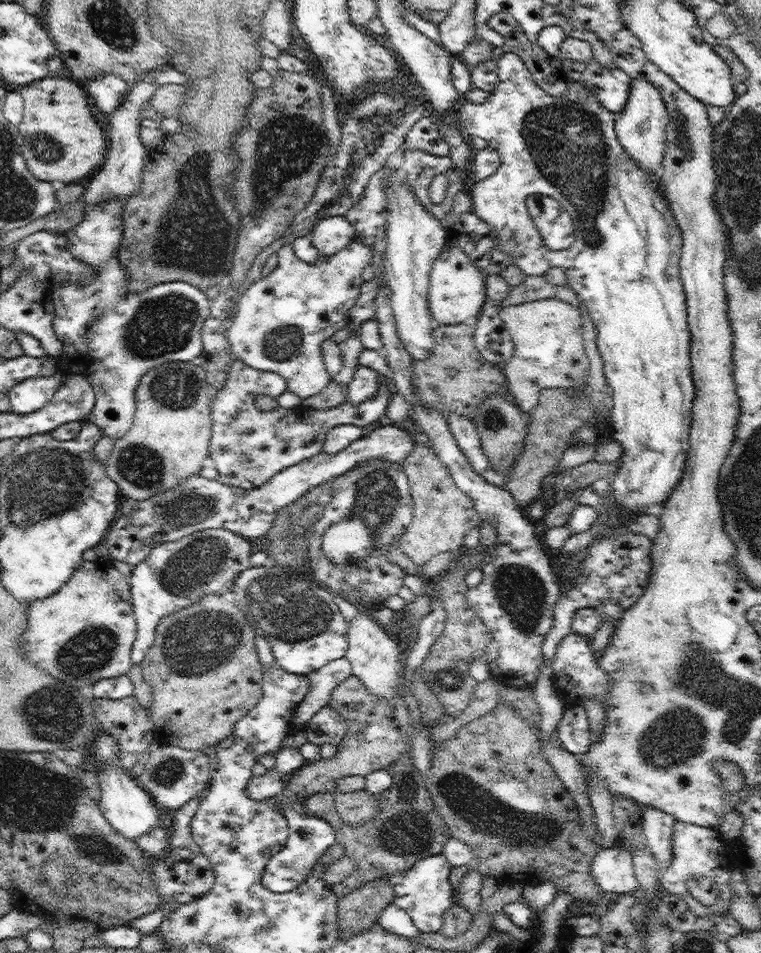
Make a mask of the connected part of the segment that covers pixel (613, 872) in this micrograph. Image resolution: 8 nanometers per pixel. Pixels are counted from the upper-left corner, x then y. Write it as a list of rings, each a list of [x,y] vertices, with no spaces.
[[[624,844],[597,849],[591,864],[591,875],[604,893],[631,896],[634,891],[640,892],[633,866],[632,852]]]

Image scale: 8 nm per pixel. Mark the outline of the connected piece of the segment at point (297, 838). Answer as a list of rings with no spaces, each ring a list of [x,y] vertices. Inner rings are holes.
[[[294,799],[283,804],[284,816],[287,824],[289,825],[289,833],[287,836],[286,844],[284,848],[281,848],[268,862],[263,872],[262,883],[272,892],[285,893],[293,892],[299,888],[299,884],[305,881],[308,875],[311,875],[313,866],[316,861],[327,851],[329,846],[336,843],[334,828],[324,818],[316,818],[312,814],[306,812],[305,801],[300,799]]]

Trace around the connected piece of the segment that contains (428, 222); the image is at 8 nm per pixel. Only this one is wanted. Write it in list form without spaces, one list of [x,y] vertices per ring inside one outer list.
[[[396,170],[387,178],[388,219],[386,219],[386,238],[384,239],[387,247],[383,253],[383,264],[387,285],[390,288],[389,305],[393,310],[400,343],[417,361],[430,358],[432,348],[434,348],[432,332],[434,332],[436,325],[430,314],[427,299],[430,288],[429,274],[436,258],[439,258],[440,251],[445,247],[447,232],[440,226],[438,219],[432,216],[422,204],[418,204],[412,186],[407,183],[404,177],[404,173]]]

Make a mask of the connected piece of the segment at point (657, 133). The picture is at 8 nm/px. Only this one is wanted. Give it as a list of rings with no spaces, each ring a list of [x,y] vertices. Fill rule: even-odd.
[[[635,78],[630,81],[630,90],[628,91],[628,100],[625,107],[620,112],[615,112],[615,131],[618,140],[624,147],[624,150],[639,164],[642,171],[649,175],[657,176],[657,168],[662,164],[664,151],[666,150],[665,130],[669,121],[669,114],[660,94],[660,91],[649,80]]]

